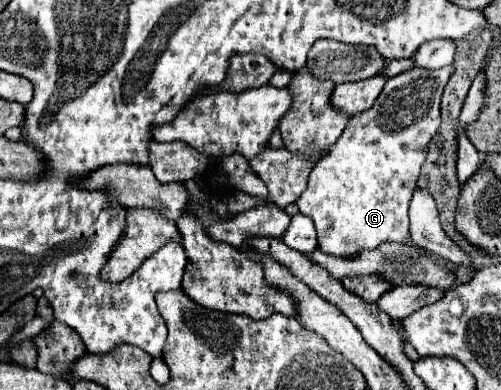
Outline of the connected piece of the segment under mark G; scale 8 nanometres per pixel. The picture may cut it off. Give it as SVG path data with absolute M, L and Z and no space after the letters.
M449 64L449 66L443 66L439 70L425 70L425 68L413 68L409 72L401 72L393 78L387 80L381 96L377 98L377 102L371 106L371 110L365 110L361 114L355 114L353 116L353 122L349 122L349 126L343 130L341 138L329 148L329 152L325 154L325 158L321 158L321 162L311 170L311 176L309 176L309 184L307 184L307 190L299 196L297 200L297 206L299 206L299 212L309 216L313 222L315 222L315 228L317 228L317 240L319 240L319 248L325 250L325 254L333 254L333 256L349 256L349 254L357 254L361 252L363 248L377 248L381 242L389 240L389 242L399 242L399 244L413 244L411 238L409 238L409 218L407 218L407 208L409 208L409 200L413 198L413 192L417 190L417 180L419 180L419 174L421 174L421 166L427 158L427 152L429 152L429 144L433 142L433 138L437 136L439 132L439 126L441 126L441 110L439 110L439 104L441 104L441 94L453 74L455 66Z

